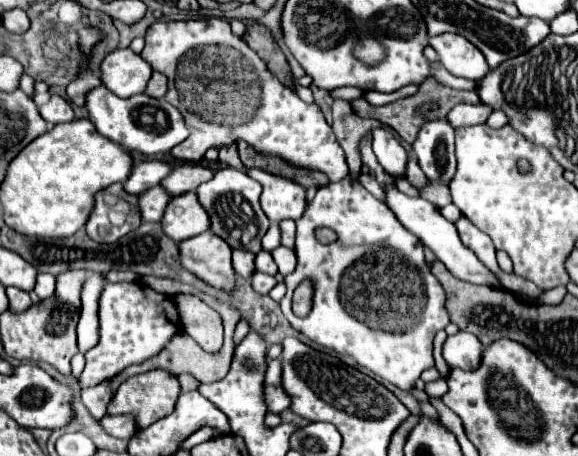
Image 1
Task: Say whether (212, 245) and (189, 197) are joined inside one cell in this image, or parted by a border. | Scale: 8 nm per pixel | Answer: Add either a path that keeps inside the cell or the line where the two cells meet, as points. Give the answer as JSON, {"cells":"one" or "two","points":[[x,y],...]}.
{"cells":"two","points":[[179,243],[183,242],[184,240],[188,240],[188,238],[198,236],[198,234],[202,234],[202,232],[206,232],[206,230],[210,229]]}

